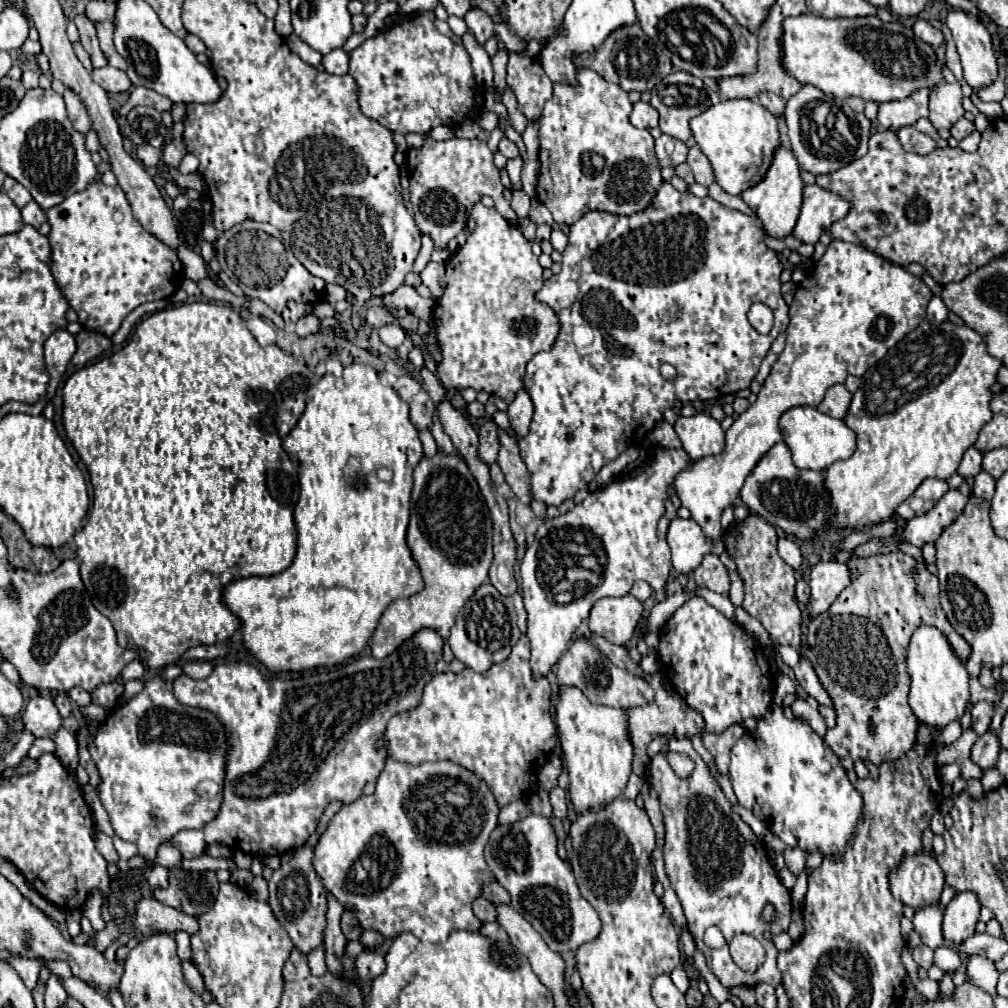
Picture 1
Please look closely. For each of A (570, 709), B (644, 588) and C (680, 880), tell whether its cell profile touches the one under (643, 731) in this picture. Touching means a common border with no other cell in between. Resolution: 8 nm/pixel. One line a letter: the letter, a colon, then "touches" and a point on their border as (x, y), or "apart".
A: touches (631, 741)
B: apart
C: touches (679, 738)

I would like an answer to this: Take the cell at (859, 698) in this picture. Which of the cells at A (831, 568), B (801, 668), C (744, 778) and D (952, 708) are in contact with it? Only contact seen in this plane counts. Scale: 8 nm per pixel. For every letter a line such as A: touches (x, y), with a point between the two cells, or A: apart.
A: touches (839, 592)
B: touches (818, 677)
C: touches (834, 752)
D: touches (906, 661)

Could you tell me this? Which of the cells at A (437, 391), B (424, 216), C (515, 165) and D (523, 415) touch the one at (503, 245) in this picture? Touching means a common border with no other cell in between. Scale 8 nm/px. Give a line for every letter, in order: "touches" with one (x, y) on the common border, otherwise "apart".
A: touches (440, 381)
B: touches (504, 217)
C: apart
D: touches (515, 395)

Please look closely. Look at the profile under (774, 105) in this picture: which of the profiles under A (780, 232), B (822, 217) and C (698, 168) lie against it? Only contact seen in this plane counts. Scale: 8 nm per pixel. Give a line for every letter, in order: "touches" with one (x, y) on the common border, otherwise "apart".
A: touches (785, 147)
B: apart
C: apart

